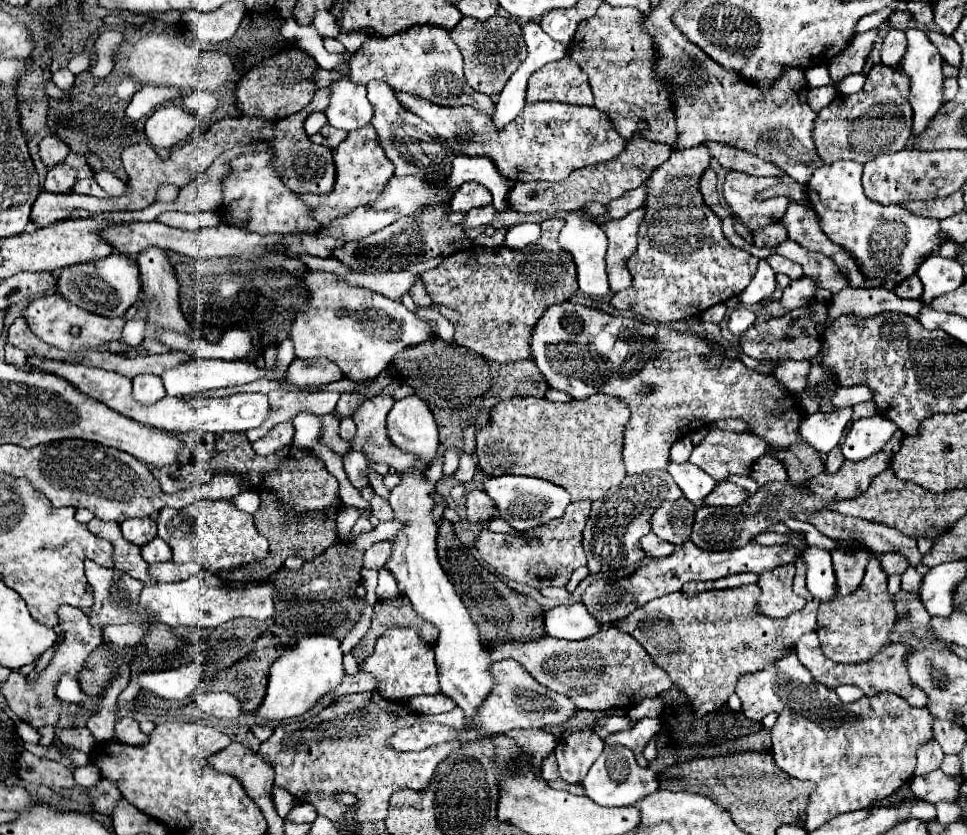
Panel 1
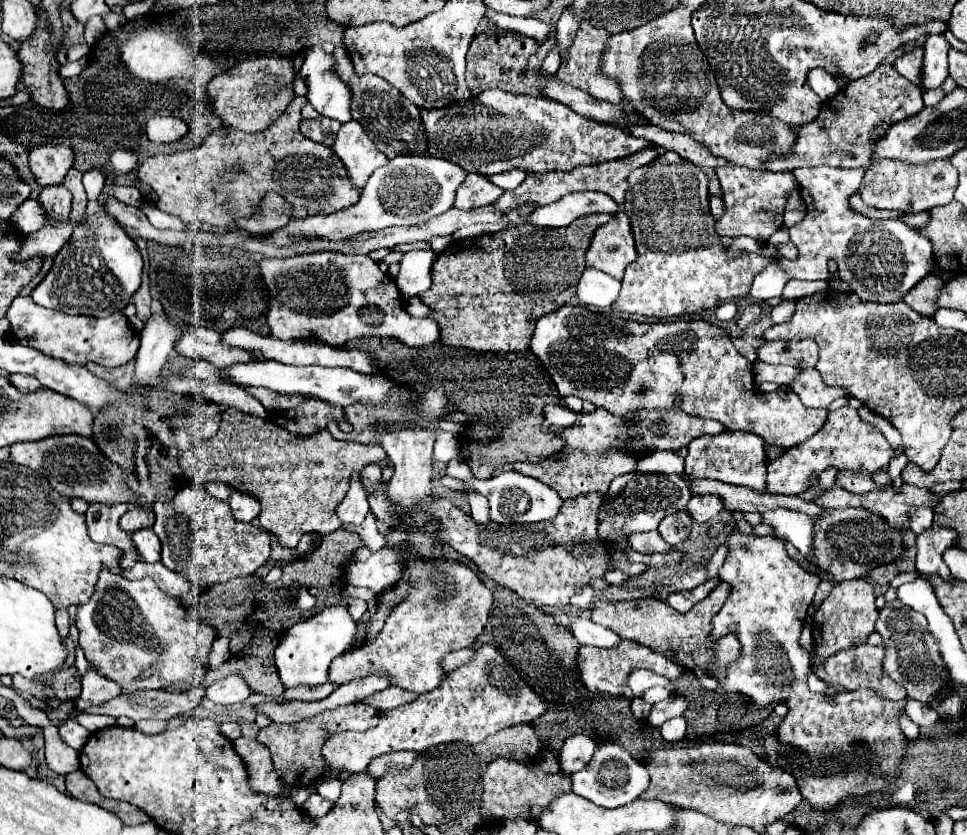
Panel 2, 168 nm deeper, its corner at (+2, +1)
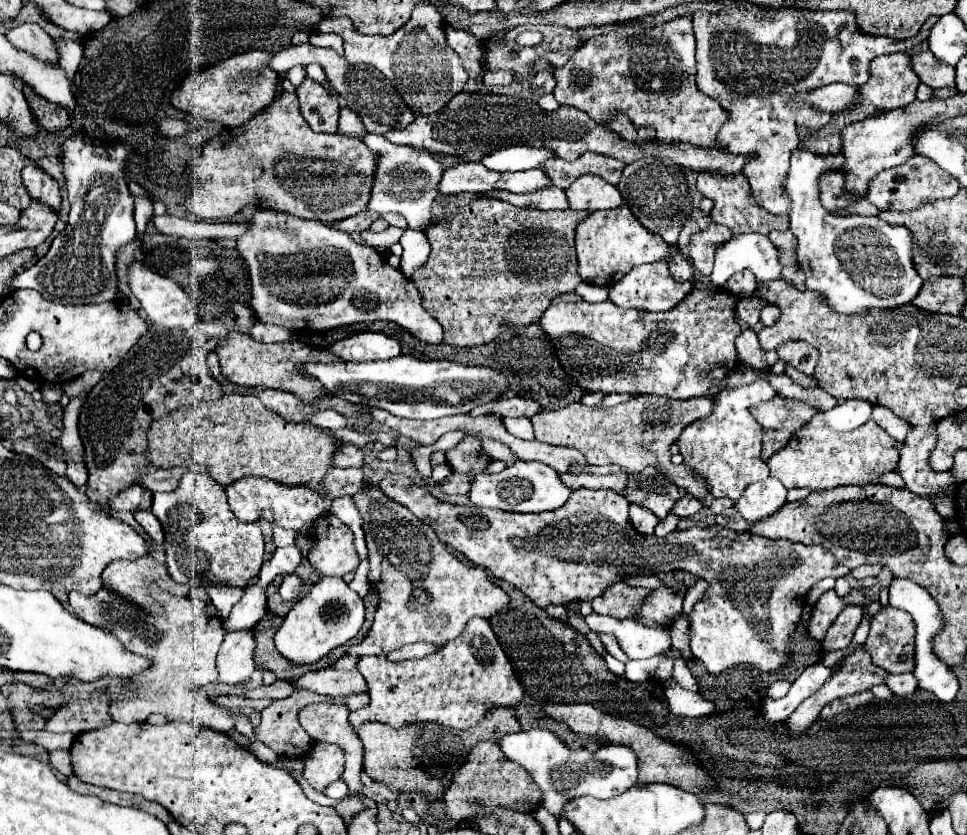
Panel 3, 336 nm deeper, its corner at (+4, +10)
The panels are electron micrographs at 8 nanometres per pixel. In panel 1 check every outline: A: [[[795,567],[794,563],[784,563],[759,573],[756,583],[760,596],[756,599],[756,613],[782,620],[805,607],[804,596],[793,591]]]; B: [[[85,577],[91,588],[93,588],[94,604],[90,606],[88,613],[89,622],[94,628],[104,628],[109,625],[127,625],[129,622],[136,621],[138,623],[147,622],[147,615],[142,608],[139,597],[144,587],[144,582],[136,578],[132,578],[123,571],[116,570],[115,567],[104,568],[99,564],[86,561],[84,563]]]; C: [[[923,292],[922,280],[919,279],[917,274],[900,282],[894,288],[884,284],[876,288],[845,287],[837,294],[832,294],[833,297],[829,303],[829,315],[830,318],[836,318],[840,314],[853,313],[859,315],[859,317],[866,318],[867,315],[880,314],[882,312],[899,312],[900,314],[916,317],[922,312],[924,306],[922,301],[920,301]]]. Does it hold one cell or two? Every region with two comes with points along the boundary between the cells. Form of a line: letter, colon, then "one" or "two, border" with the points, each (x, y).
A: one
B: one
C: two, border (893, 288), (900, 297), (919, 299)

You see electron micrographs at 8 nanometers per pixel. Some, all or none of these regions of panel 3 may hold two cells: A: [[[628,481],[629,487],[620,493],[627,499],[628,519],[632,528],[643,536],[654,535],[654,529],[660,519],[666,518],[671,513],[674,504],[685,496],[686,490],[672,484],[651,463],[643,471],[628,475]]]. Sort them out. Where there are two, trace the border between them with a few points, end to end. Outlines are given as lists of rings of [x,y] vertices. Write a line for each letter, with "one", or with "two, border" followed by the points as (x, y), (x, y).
A: two, border (628, 503), (635, 502), (645, 507), (659, 519)

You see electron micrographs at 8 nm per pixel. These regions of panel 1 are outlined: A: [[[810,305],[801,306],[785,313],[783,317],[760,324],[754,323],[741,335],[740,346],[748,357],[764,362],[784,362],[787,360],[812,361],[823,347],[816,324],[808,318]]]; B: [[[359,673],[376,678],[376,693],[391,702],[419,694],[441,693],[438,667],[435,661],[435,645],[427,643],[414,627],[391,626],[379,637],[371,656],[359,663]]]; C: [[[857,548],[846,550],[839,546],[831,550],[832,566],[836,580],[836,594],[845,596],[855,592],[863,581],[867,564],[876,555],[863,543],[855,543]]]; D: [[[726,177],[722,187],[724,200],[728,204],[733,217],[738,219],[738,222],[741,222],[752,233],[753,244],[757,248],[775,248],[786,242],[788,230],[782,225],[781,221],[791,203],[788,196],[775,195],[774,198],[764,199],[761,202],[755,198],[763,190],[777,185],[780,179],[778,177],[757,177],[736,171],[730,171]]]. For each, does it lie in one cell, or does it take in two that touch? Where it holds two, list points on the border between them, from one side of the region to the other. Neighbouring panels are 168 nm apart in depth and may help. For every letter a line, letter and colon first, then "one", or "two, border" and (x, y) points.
A: one
B: one
C: one
D: two, border (780, 222), (765, 225), (752, 233)

